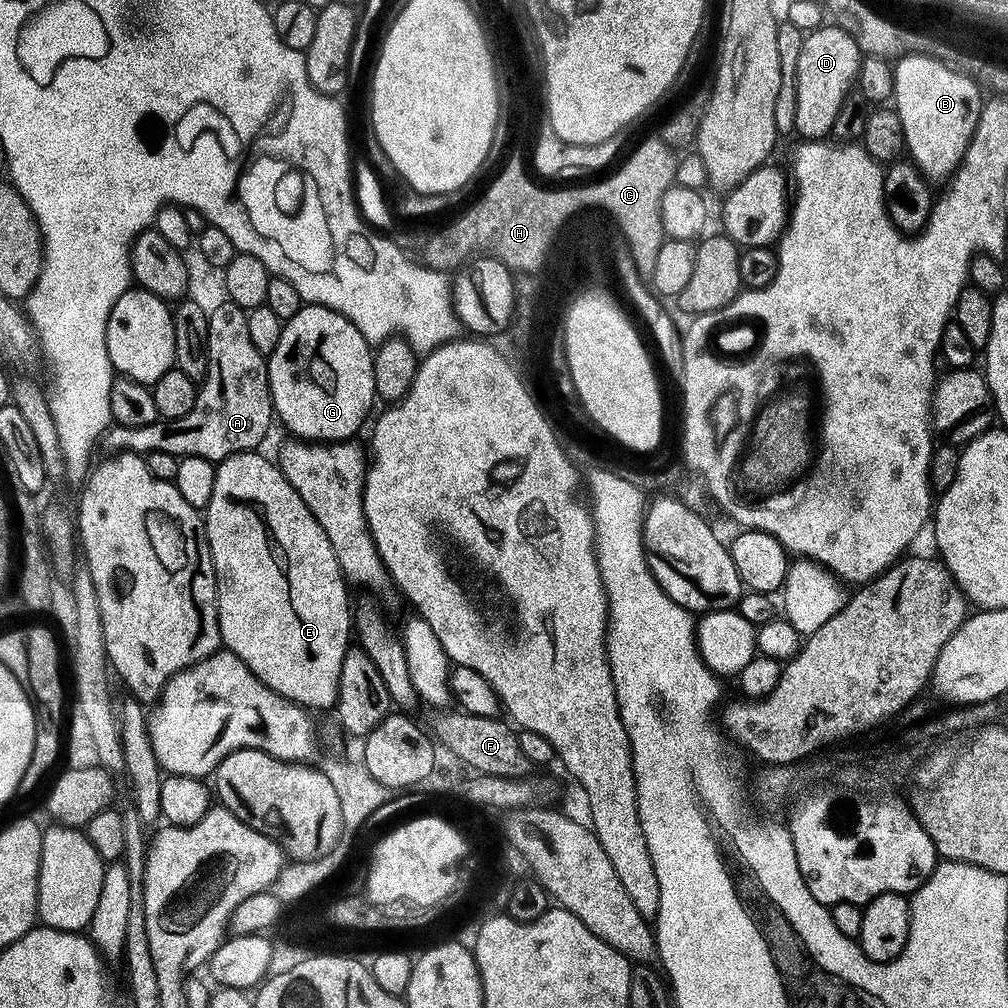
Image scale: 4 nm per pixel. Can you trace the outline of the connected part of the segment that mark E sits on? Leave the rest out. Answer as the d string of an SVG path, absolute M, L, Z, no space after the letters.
M259 451L235 453L215 465L216 477L214 478L213 494L207 507L203 509L204 532L208 537L209 550L212 553L212 562L216 571L216 605L219 608L219 629L223 647L233 652L241 662L257 676L262 683L269 688L291 700L305 709L328 708L336 703L338 694L338 682L344 655L350 647L350 629L354 624L354 616L348 612L348 591L344 573L340 570L340 563L334 554L334 546L330 546L330 538L322 530L322 526L314 518L312 511L302 502L298 490L290 486L290 482L284 477L275 463L272 464L264 456L259 456Z

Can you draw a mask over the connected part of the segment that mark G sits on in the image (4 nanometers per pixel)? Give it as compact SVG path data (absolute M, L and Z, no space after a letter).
M304 304L294 317L285 321L282 334L279 335L278 345L275 346L272 353L267 357L268 380L273 404L273 411L277 419L282 420L283 424L291 431L289 432L297 439L303 439L309 442L337 443L346 442L353 439L353 436L363 424L373 402L376 402L377 393L375 390L374 376L374 352L371 343L367 341L364 335L350 323L340 312L332 311L329 307L321 304Z

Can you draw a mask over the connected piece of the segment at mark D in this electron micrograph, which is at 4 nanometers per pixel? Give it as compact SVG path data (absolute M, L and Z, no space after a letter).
M828 22L807 33L802 42L796 71L795 131L808 140L827 137L843 104L857 87L862 53L858 42L846 30Z

